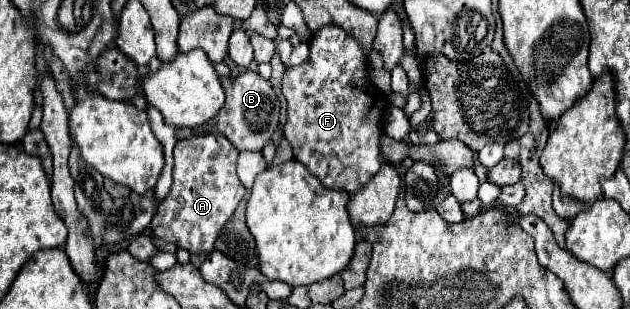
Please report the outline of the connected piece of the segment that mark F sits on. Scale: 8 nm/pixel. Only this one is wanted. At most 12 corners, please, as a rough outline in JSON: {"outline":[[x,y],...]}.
{"outline":[[343,27],[283,77],[283,135],[323,185],[389,163],[387,95]]}

